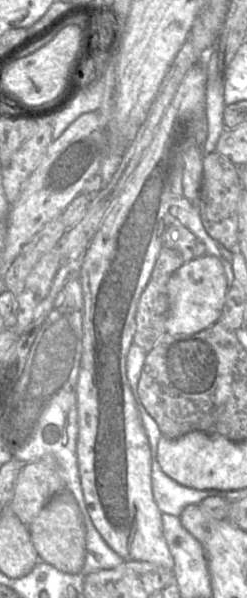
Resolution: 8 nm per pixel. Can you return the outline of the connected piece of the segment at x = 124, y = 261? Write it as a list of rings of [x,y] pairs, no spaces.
[[[198,62],[185,74],[151,144],[88,245],[79,272],[83,293],[83,338],[77,382],[79,429],[76,454],[88,513],[104,541],[125,562],[146,561],[167,569],[174,568],[174,559],[164,537],[162,513],[152,493],[150,447],[137,401],[127,379],[126,358],[136,331],[135,314],[138,301],[163,247],[164,234],[168,228],[166,215],[171,200],[177,197],[171,191],[173,178],[177,171],[183,171],[184,154],[195,145],[199,123],[207,122],[206,84],[206,67]]]

